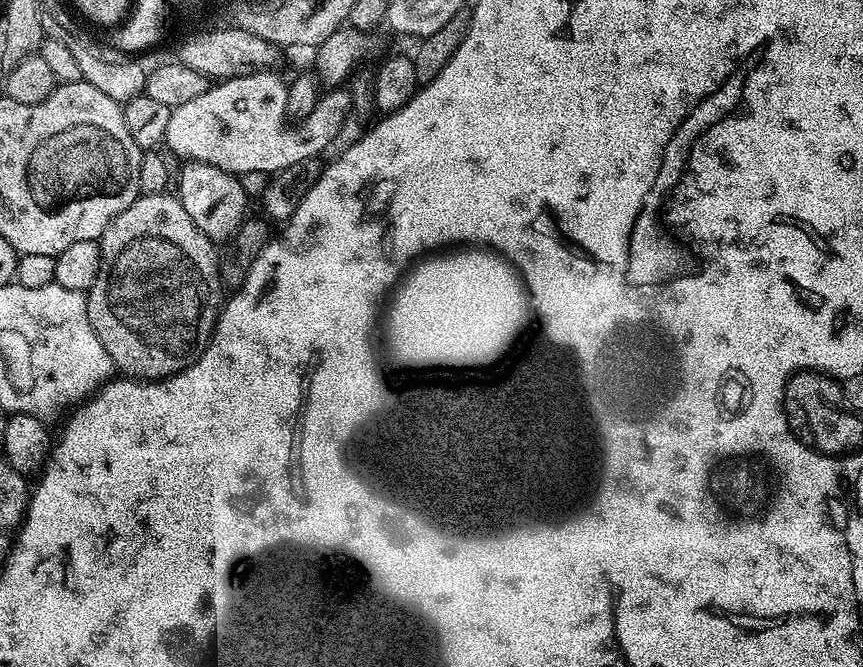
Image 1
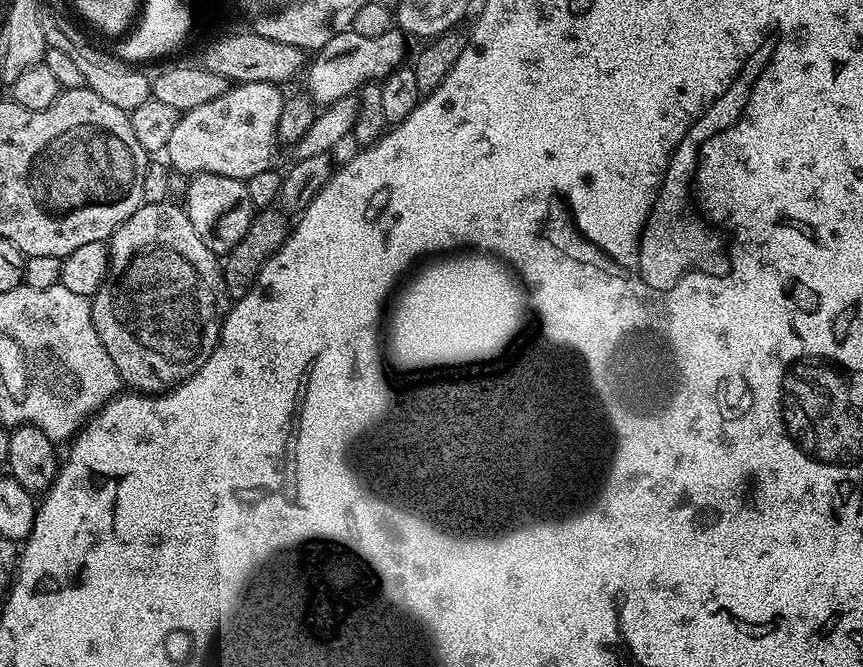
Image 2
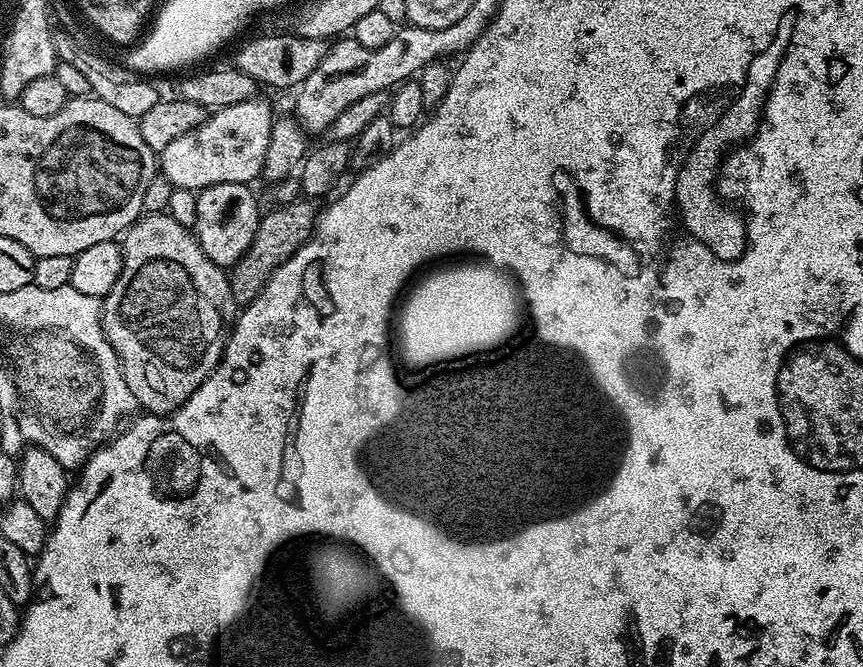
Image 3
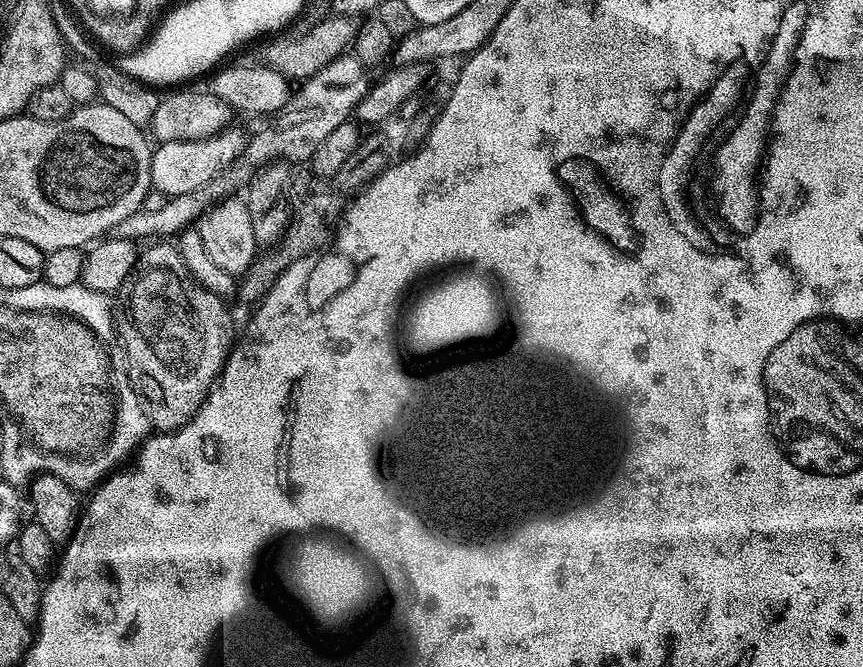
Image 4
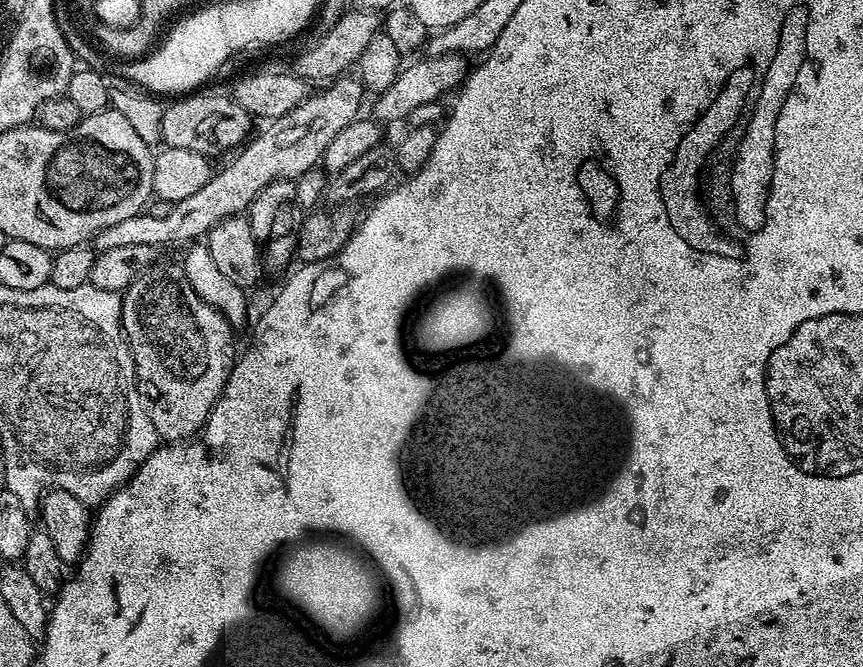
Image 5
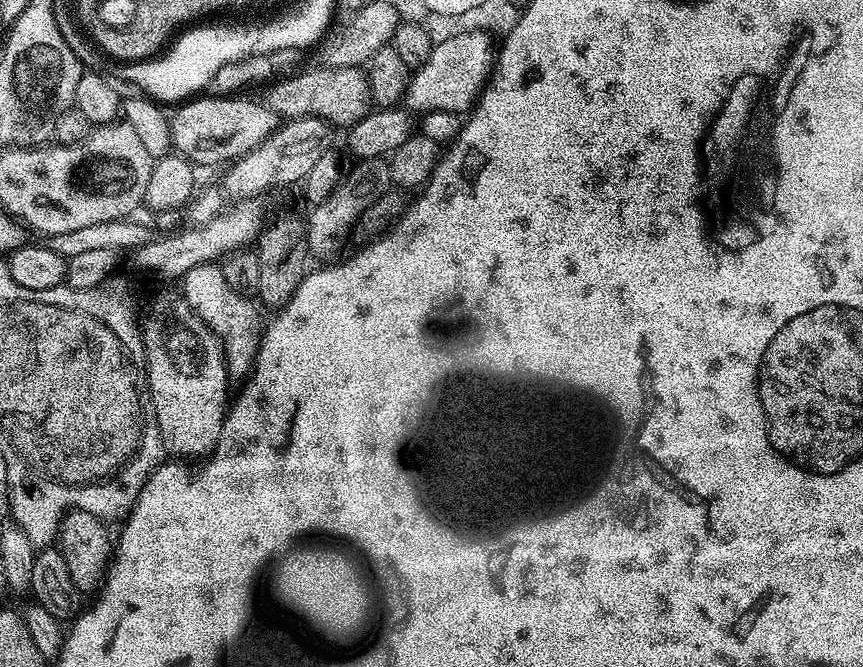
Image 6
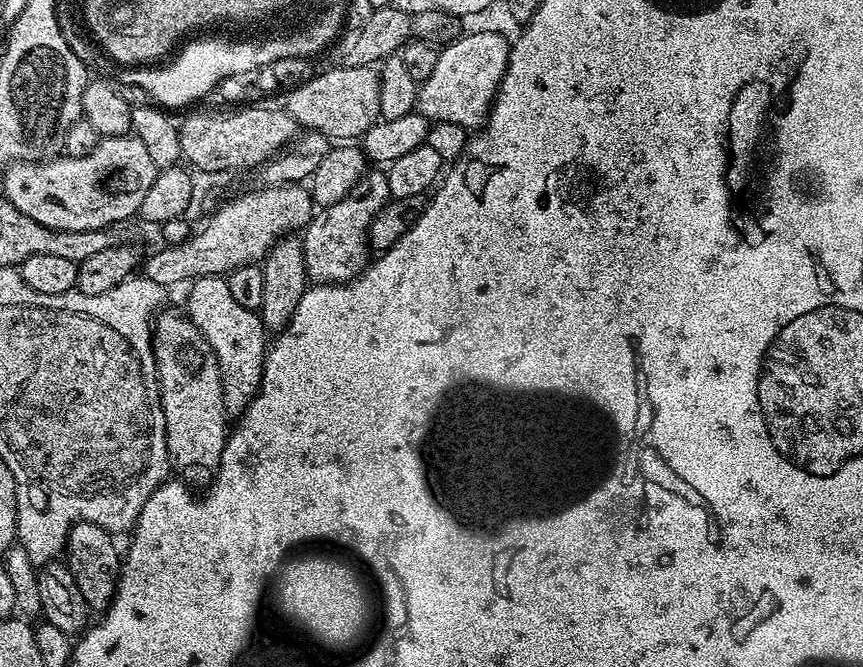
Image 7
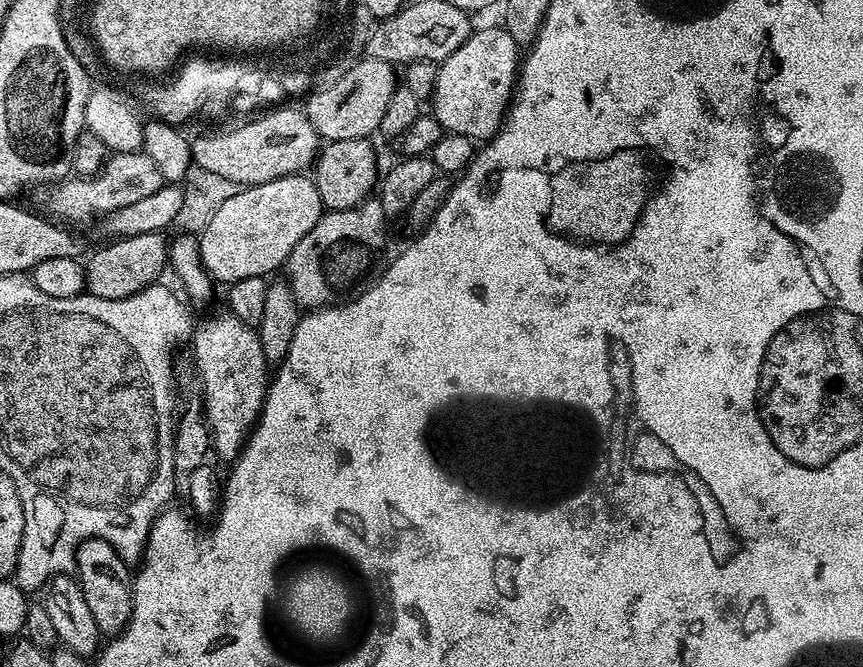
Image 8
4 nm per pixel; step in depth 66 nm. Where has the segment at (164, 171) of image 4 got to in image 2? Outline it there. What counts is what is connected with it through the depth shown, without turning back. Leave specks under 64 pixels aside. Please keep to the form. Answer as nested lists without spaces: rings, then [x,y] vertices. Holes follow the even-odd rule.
[[[266,82],[236,84],[212,102],[194,106],[170,130],[167,163],[185,174],[209,172],[242,181],[271,169],[278,145],[278,118],[286,99],[285,93],[280,92],[283,91],[277,85]]]

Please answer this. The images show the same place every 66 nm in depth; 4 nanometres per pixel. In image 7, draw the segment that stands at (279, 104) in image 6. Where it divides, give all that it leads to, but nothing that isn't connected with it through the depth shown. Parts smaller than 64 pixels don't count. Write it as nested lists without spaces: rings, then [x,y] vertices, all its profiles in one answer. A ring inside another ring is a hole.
[[[332,66],[329,72],[318,71],[312,74],[308,80],[301,80],[295,87],[289,87],[283,93],[282,107],[290,118],[294,118],[301,129],[321,132],[332,142],[352,142],[362,138],[370,126],[381,119],[380,103],[380,78],[375,67],[366,68],[342,68]]]

